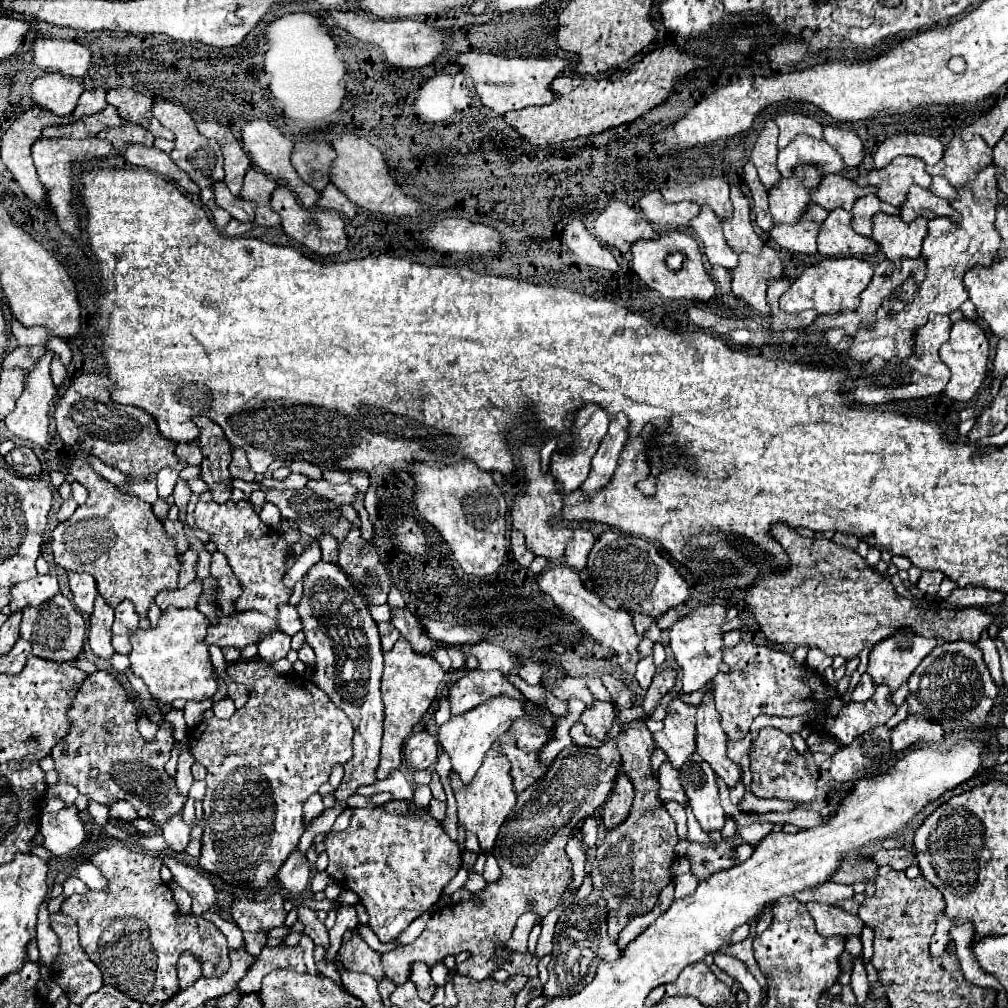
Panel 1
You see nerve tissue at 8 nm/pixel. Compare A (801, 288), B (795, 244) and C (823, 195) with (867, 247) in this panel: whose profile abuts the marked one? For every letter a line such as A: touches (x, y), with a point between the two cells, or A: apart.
A: touches (841, 256)
B: touches (818, 230)
C: touches (840, 207)

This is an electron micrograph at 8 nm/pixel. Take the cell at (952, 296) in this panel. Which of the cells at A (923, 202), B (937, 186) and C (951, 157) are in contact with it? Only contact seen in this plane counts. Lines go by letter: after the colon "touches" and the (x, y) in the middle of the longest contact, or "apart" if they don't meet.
A: touches (948, 215)
B: touches (956, 195)
C: touches (975, 176)

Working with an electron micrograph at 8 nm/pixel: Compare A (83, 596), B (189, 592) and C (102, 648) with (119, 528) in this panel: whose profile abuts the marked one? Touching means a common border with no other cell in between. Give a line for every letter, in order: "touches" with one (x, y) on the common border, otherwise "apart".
A: touches (90, 575)
B: touches (163, 590)
C: touches (105, 600)

